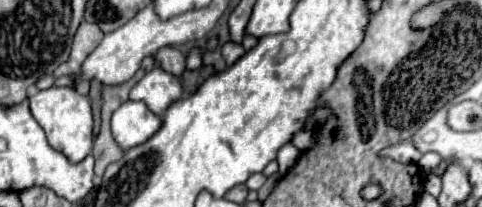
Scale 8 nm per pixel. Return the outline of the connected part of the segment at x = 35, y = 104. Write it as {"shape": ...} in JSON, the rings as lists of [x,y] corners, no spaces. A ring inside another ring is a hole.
{"shape":[[[50,87],[30,97],[30,113],[44,129],[48,145],[68,157],[70,163],[80,163],[92,151],[92,111],[90,101],[70,87]]]}

